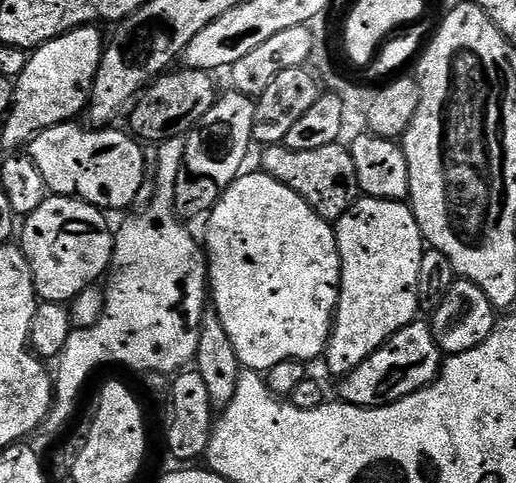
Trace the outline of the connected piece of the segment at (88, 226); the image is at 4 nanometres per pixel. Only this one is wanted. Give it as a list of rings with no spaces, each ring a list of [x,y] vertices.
[[[49,195],[43,203],[39,203],[39,207],[35,207],[35,211],[31,211],[29,217],[24,218],[22,225],[25,226],[19,229],[19,248],[25,252],[31,267],[33,286],[41,301],[72,302],[72,297],[79,296],[88,285],[95,284],[97,280],[100,282],[108,274],[113,264],[115,233],[112,228],[109,230],[109,221],[105,217],[108,216],[102,210],[78,197]]]

